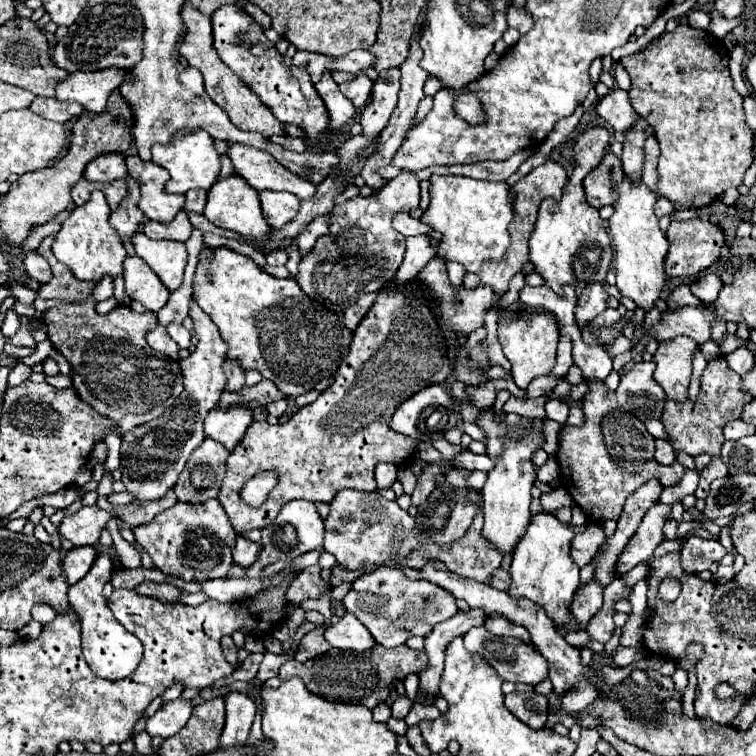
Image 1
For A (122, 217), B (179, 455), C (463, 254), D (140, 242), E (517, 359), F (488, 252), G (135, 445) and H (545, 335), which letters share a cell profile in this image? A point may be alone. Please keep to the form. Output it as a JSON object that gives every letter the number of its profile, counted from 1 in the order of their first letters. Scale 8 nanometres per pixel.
{"A":1,"B":2,"C":3,"D":4,"E":5,"F":3,"G":2,"H":5}

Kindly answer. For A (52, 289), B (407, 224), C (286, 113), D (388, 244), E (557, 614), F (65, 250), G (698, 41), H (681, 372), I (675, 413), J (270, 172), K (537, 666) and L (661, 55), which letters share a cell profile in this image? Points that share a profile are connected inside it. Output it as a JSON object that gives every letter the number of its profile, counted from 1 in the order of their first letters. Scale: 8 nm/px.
{"A":1,"B":2,"C":3,"D":4,"E":5,"F":6,"G":7,"H":8,"I":9,"J":10,"K":11,"L":7}

